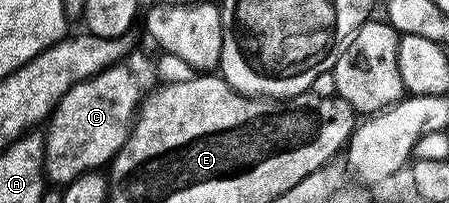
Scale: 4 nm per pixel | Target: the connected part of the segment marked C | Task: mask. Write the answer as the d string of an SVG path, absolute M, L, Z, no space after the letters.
M129 52L115 65L99 70L93 78L74 84L54 107L44 134L44 172L49 183L67 184L79 174L99 171L123 148L138 117L142 95L158 82L150 58L148 62L146 55L136 53Z

